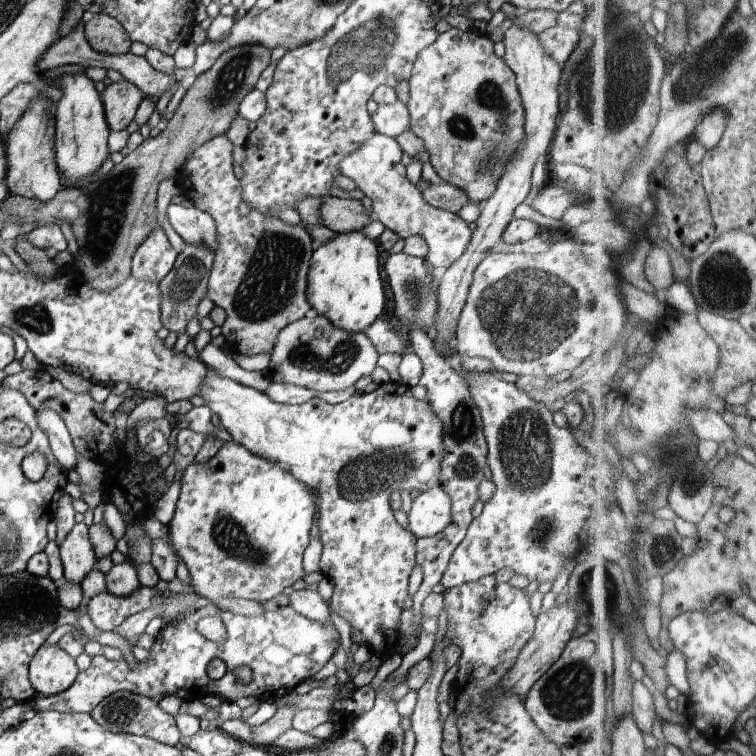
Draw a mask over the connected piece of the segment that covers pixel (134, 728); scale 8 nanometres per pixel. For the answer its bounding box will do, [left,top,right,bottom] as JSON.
[90,690,183,747]

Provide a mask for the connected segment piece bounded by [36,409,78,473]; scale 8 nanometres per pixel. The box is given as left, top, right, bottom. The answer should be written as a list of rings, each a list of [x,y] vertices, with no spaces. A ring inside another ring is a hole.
[[[38,409],[36,422],[48,436],[50,452],[60,468],[64,468],[67,473],[75,470],[78,466],[78,452],[62,418],[54,410]]]

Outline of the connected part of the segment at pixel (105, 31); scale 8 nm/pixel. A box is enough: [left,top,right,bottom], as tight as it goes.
[85,13,133,55]

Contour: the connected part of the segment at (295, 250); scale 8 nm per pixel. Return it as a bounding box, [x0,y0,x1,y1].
[176,134,316,355]

